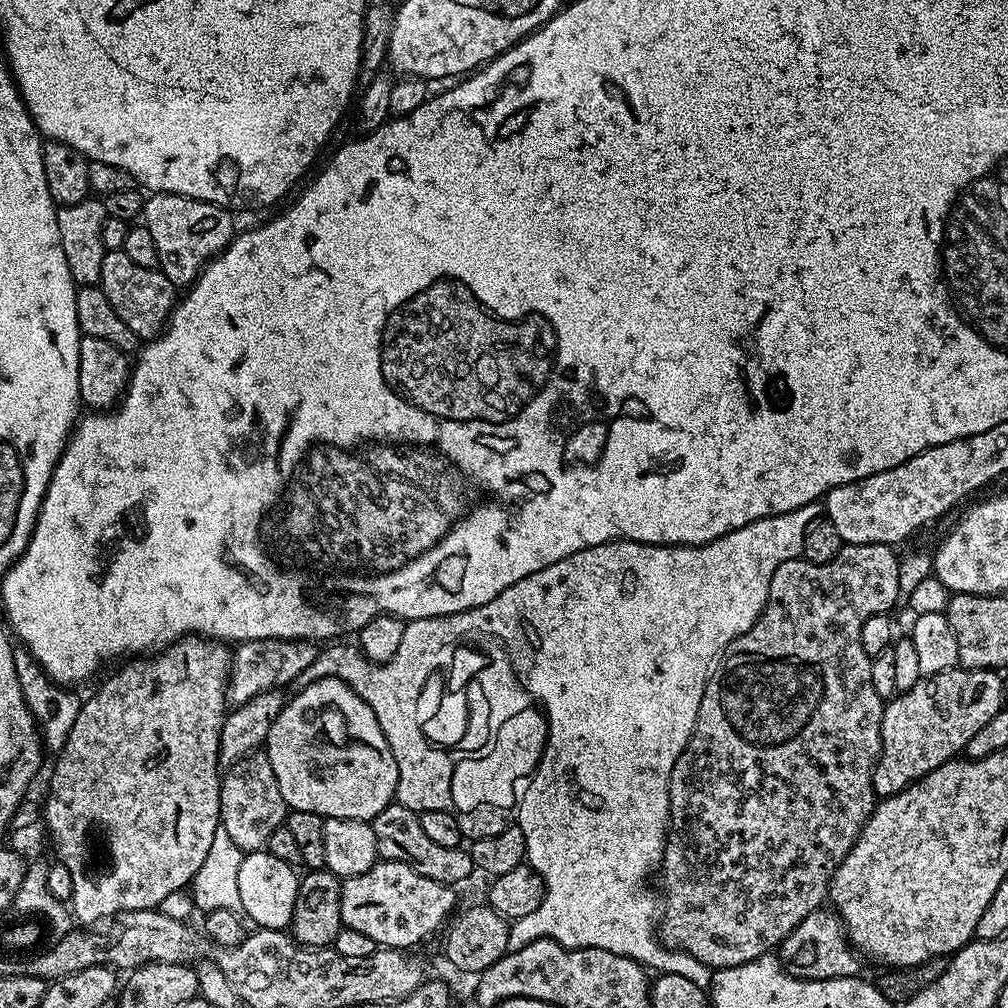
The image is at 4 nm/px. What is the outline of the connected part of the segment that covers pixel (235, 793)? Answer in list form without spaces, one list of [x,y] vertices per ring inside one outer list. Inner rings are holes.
[[[267,751],[251,752],[223,773],[220,781],[220,826],[223,832],[230,834],[234,846],[238,846],[241,852],[259,852],[267,849],[270,834],[282,827],[289,811],[282,798],[282,790],[278,790],[278,778],[274,778],[274,766],[270,766]]]

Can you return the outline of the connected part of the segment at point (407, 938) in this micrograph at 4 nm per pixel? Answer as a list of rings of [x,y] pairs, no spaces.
[[[380,860],[366,874],[349,876],[341,883],[342,925],[374,938],[381,948],[412,950],[453,915],[456,892],[453,885],[422,878],[406,862]]]

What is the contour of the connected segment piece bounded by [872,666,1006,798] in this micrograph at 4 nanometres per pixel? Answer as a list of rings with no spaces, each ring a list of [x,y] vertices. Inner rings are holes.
[[[957,666],[947,668],[933,676],[921,676],[920,681],[914,686],[910,686],[910,690],[899,693],[885,703],[884,713],[882,714],[882,730],[880,731],[880,757],[876,759],[876,765],[872,771],[872,785],[876,791],[877,797],[893,796],[902,790],[909,788],[916,780],[921,780],[926,774],[930,774],[930,770],[934,770],[938,766],[942,766],[947,760],[959,757],[961,753],[967,749],[970,738],[974,738],[974,734],[978,734],[978,730],[982,730],[982,726],[986,726],[986,722],[990,722],[990,718],[994,718],[994,714],[998,714],[1001,708],[1005,707],[1004,700],[1004,684],[1000,681],[1001,673],[996,670],[986,668],[977,668],[975,670]]]

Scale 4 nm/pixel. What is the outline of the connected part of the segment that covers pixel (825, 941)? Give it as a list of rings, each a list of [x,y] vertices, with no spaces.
[[[814,910],[781,942],[778,949],[780,967],[799,980],[833,980],[860,976],[861,953],[857,952],[848,938],[848,932],[835,911]]]

